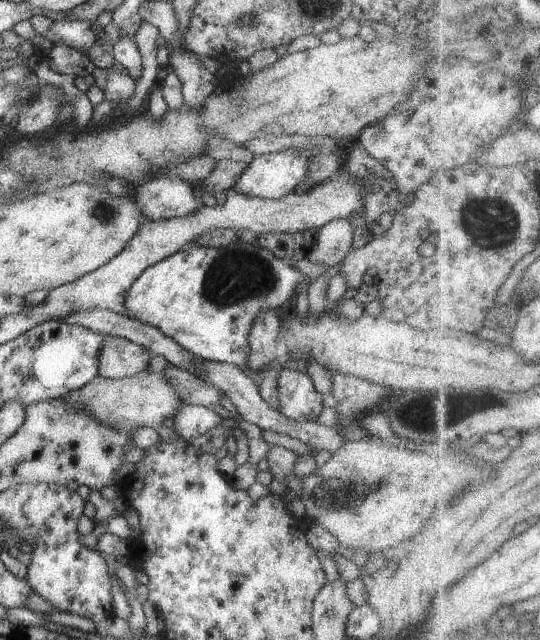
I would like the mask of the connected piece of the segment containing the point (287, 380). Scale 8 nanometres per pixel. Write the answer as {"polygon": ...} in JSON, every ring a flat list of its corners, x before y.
{"polygon":[[285,368,277,376,278,404,276,410,295,422,317,420,325,409,323,397,313,387,306,373]]}

